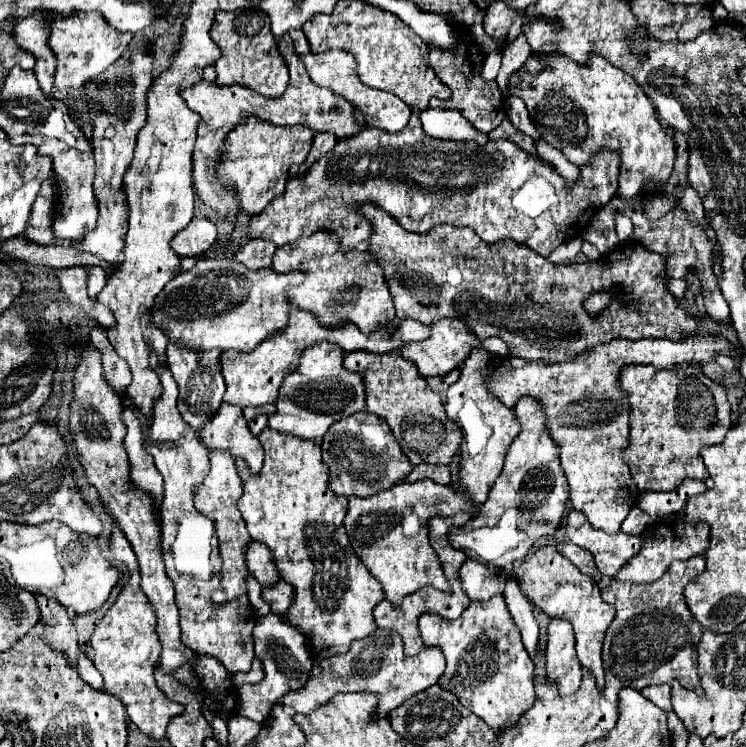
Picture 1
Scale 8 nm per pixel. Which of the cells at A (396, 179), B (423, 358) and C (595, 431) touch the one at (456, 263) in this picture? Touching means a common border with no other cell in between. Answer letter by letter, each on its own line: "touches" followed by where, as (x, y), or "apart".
A: touches (435, 226)
B: touches (474, 332)
C: touches (599, 344)

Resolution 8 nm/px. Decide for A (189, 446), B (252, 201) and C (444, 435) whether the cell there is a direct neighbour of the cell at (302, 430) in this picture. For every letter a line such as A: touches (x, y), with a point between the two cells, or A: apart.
A: apart
B: apart
C: touches (357, 375)

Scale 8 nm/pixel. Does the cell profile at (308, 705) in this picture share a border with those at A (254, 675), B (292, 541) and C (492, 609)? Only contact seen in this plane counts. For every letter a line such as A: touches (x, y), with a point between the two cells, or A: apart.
A: apart
B: touches (348, 649)
C: touches (443, 657)

